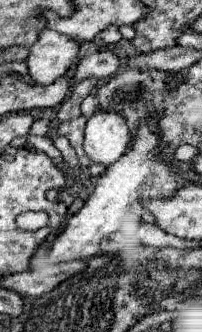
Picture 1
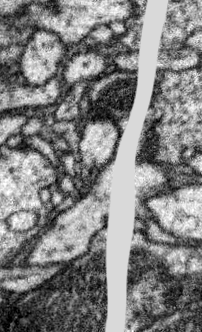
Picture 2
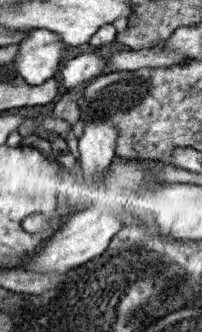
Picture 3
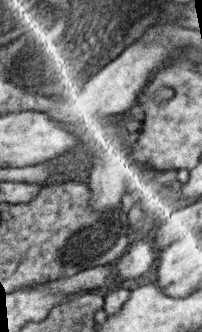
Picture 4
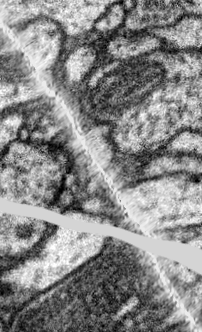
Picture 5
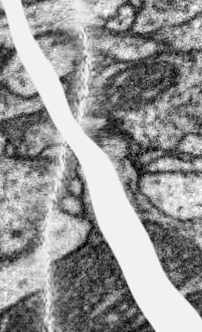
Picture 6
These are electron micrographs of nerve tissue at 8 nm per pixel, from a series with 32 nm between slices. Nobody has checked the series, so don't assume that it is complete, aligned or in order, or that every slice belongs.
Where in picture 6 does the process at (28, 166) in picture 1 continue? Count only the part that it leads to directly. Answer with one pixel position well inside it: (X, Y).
(14, 196)

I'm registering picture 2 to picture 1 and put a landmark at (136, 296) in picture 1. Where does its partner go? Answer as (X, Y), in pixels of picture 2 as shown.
(145, 297)

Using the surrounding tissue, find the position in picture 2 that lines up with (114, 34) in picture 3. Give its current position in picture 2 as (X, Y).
(111, 34)

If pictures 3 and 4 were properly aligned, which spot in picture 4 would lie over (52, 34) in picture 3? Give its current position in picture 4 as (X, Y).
(167, 294)

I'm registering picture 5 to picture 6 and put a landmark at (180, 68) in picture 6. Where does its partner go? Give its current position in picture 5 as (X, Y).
(170, 66)

